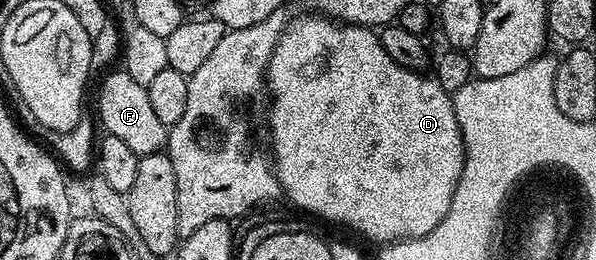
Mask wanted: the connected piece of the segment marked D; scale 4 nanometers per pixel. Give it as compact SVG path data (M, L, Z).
M308 17L293 25L291 22L281 33L280 42L277 43L272 58L268 60L266 89L272 92L272 114L268 117L268 129L272 132L271 156L274 158L274 172L280 188L285 198L288 197L298 208L308 213L317 213L320 217L329 217L332 221L341 221L372 241L395 243L410 237L425 237L453 212L452 200L464 170L464 137L460 134L452 98L431 76L421 75L394 63L394 59L390 59L390 55L384 50L384 44L375 28L349 25L328 17Z

